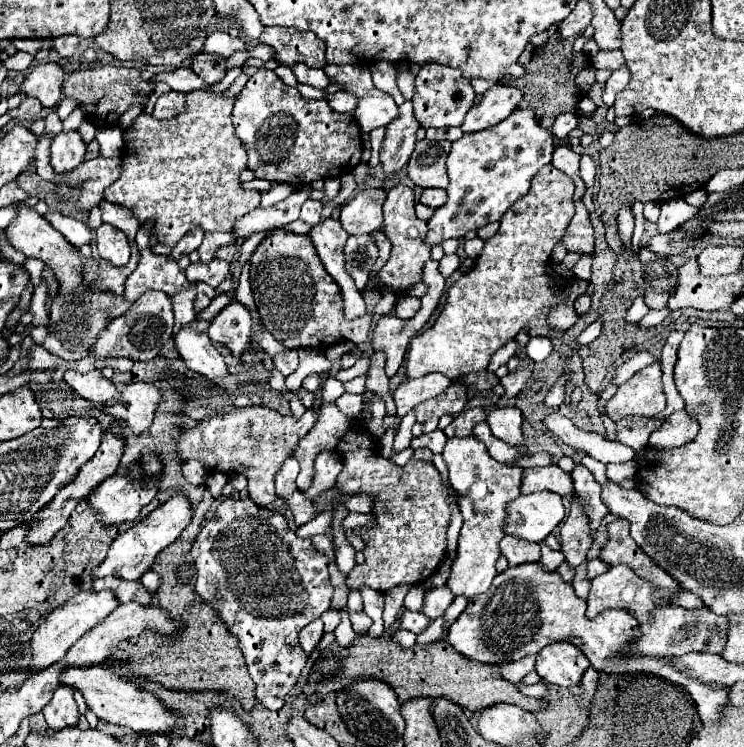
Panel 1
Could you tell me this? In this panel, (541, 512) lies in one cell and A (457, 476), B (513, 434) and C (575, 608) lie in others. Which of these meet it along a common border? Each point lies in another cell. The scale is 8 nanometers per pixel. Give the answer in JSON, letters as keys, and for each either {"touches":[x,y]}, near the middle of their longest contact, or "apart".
{"A":{"touches":[507,513]},"B":"apart","C":"apart"}

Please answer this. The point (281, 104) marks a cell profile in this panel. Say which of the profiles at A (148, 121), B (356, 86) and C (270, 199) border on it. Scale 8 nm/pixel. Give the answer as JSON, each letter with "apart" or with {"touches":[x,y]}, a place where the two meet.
{"A":{"touches":[237,135]},"B":{"touches":[356,122]},"C":{"touches":[287,183]}}

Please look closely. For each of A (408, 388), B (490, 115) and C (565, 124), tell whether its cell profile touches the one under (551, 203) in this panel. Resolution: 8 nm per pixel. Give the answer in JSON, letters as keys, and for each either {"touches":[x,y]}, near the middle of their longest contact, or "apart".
{"A":{"touches":[432,372]},"B":"apart","C":"apart"}

